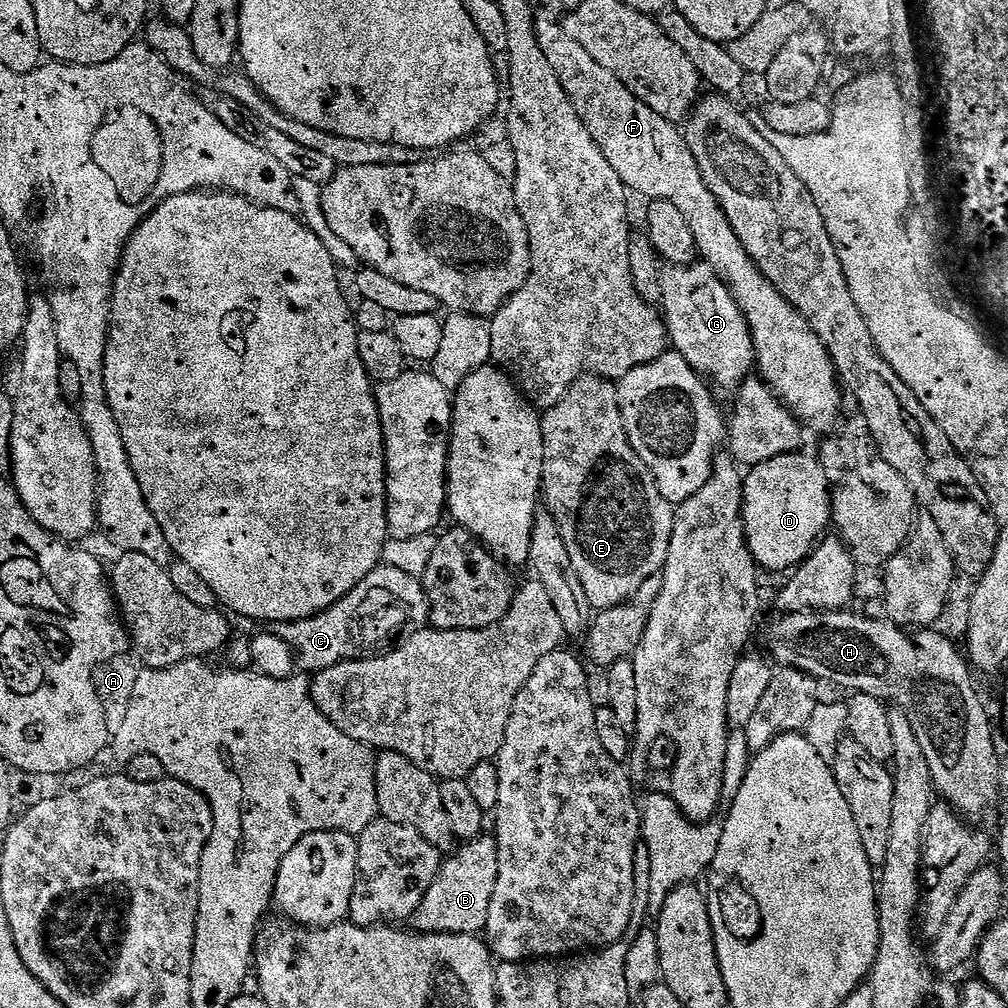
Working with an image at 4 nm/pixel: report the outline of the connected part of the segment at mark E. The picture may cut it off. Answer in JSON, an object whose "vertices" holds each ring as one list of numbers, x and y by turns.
{"vertices":[[584,376,580,380,575,380,570,386,568,393,561,398,553,408,547,409,543,413,540,425,542,426,542,434,544,435,544,479,542,481,542,500,546,505,547,511,551,513,552,518,559,528,560,536,564,539,565,548,569,554,569,560,572,563,572,570,576,575,583,577,584,588,587,588,586,598,589,599,591,607,596,610,613,608,619,604,631,601,635,594,632,588,637,592,640,589,636,587,639,584,644,588,649,583,651,576,653,578,661,575,664,563,668,557,670,550,670,538,674,530,674,518,676,517,674,505,666,498,660,496,658,486,654,482,654,478,650,474,650,470,646,466,646,462,642,462,642,458,636,460,638,454,632,456,635,452,630,446,628,435,624,429,622,422,622,414,618,410,618,394,616,393,616,384,611,380,603,380,600,376]]}

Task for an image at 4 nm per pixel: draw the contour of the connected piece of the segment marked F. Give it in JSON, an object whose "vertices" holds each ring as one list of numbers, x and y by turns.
{"vertices":[[537,19,536,37,542,54,546,54,550,66,558,74,578,118,582,118,586,130,590,130,594,142,602,154,606,154,606,162,614,166,620,181,624,185,636,185,649,201,665,200,678,206,696,239,695,251,701,252,707,263,728,264,724,256,732,252,732,256,736,256,736,264,740,264,740,268,748,268,752,259,740,256,744,248,742,242,738,242,738,234,734,234,720,203,705,186,698,162,694,162,694,154,690,154,681,129,630,94,628,87,614,78,606,66,598,66,598,62,594,62,594,58,590,58,578,42,574,42,574,38,566,35,559,23]]}

